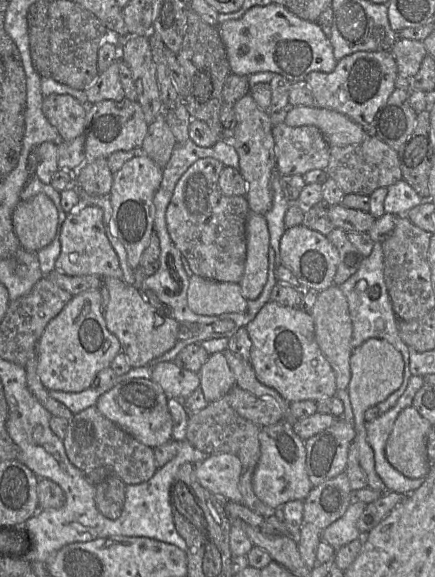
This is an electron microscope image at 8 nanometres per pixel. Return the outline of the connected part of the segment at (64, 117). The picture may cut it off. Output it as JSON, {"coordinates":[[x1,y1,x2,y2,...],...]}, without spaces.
{"coordinates":[[50,94,43,96,42,111,58,131,60,139,71,141,84,132,86,114,91,105,85,107,68,94]]}

